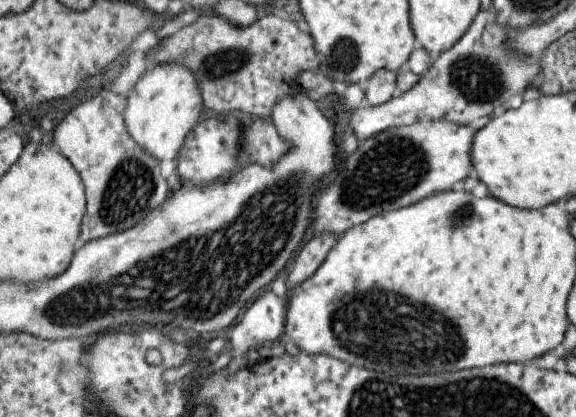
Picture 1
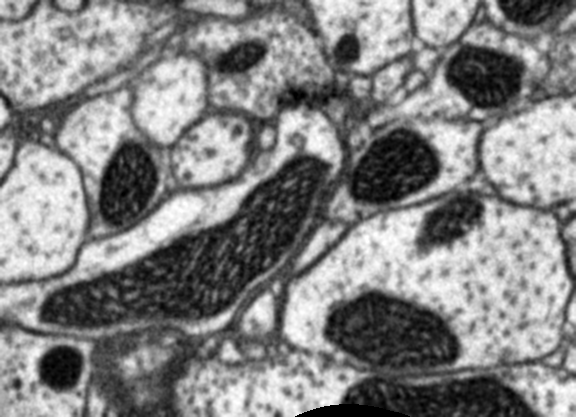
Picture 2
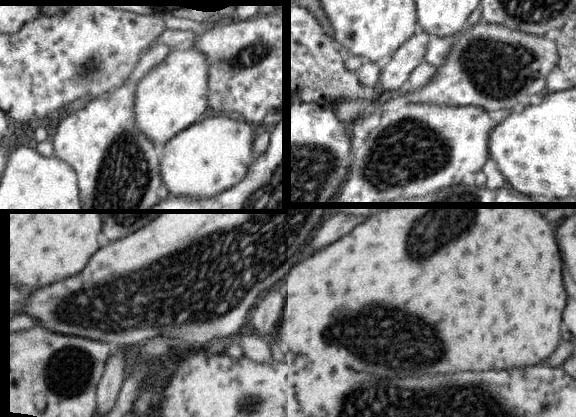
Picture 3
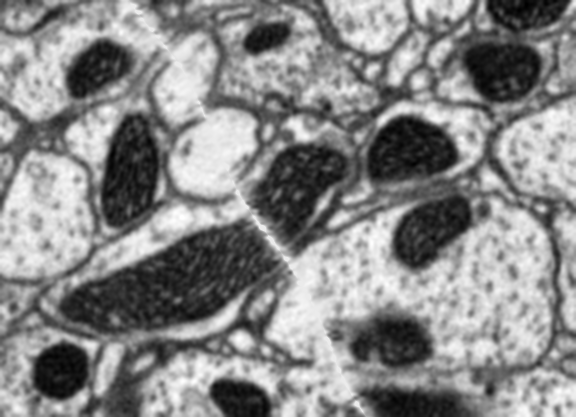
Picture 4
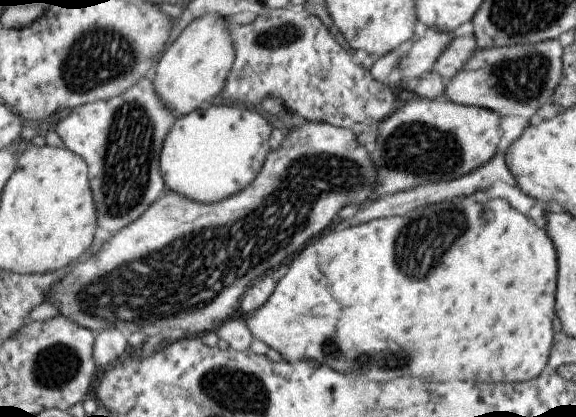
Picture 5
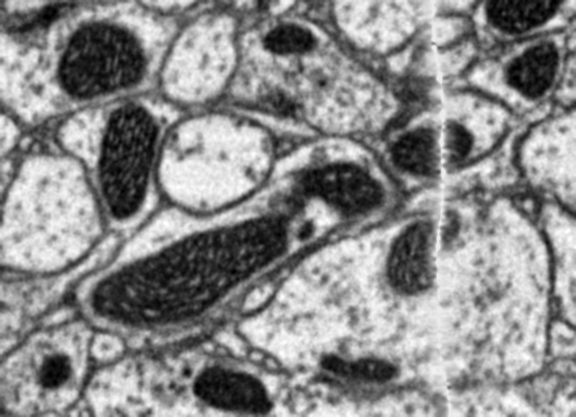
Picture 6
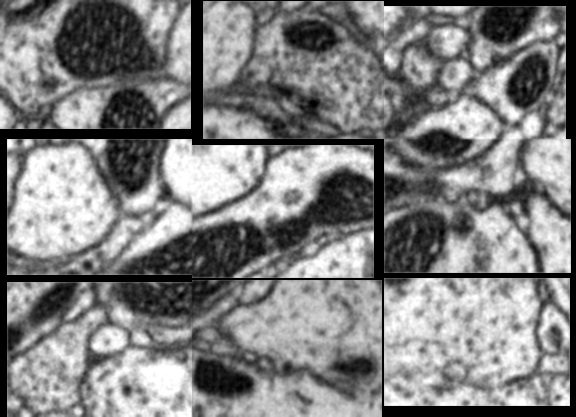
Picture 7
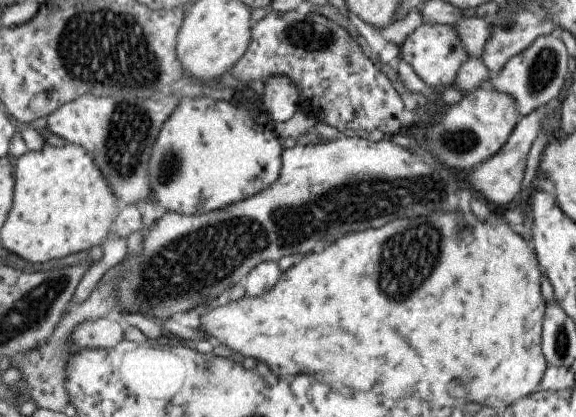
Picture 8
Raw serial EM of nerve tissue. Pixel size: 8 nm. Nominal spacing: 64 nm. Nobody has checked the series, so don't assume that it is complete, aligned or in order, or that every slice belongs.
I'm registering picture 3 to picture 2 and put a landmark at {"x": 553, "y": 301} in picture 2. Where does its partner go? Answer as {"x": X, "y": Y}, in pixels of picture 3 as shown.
{"x": 552, "y": 301}

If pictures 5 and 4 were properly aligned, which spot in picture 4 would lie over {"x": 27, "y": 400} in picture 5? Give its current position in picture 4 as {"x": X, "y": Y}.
{"x": 30, "y": 405}

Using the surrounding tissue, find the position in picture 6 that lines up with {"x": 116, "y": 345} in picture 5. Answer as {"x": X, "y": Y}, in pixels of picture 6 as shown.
{"x": 116, "y": 351}

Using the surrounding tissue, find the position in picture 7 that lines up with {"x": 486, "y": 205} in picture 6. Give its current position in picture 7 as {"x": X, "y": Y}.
{"x": 480, "y": 206}

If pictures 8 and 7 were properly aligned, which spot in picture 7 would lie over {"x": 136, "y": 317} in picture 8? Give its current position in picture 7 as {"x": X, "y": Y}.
{"x": 142, "y": 321}

